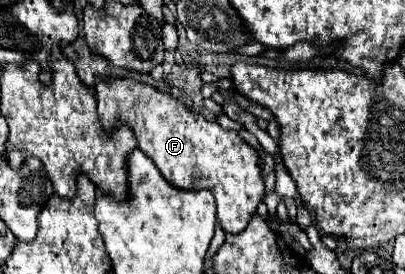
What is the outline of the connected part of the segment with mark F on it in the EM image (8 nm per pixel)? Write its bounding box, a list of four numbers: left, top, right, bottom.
[95,79,265,233]

